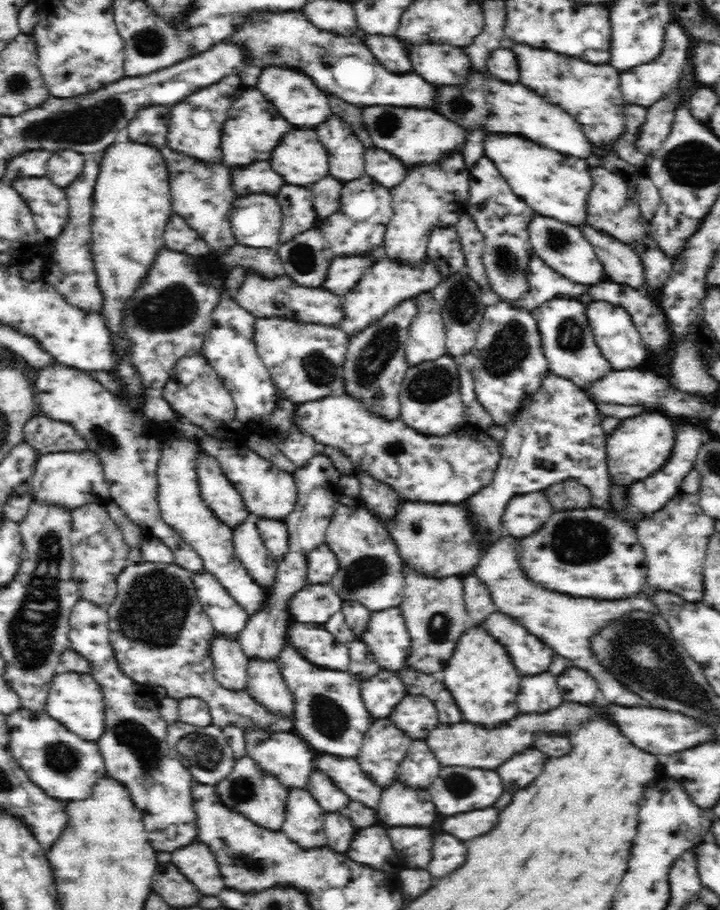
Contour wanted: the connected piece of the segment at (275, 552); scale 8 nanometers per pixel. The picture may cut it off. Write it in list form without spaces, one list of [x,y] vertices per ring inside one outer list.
[[[254,518],[254,523],[265,547],[276,561],[281,561],[288,552],[289,530],[283,520]]]

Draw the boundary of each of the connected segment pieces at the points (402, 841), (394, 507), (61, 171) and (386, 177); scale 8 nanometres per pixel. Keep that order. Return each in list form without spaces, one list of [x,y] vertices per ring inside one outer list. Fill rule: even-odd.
[[[392,828],[392,846],[410,868],[426,868],[430,862],[432,832],[428,828]]]
[[[360,473],[356,477],[361,490],[360,502],[368,504],[373,514],[381,518],[392,518],[397,514],[402,499],[390,485],[370,477],[368,473]]]
[[[60,150],[50,156],[52,160],[48,162],[46,174],[52,183],[65,189],[68,184],[72,184],[84,168],[84,156],[74,152],[74,150]]]
[[[367,148],[364,153],[364,170],[387,189],[398,186],[406,176],[406,166],[401,160],[378,148]]]

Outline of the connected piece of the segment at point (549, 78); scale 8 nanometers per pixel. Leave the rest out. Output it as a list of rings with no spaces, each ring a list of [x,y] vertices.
[[[502,38],[502,45],[515,52],[516,62],[520,64],[520,82],[552,104],[562,106],[568,114],[580,120],[584,134],[598,148],[612,148],[612,144],[624,132],[624,104],[622,95],[617,90],[620,82],[619,73],[612,65],[590,64],[557,52],[528,47],[526,44],[507,42]]]

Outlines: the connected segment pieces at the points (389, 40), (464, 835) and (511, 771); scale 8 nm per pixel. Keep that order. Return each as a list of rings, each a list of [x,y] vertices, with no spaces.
[[[366,35],[362,42],[382,66],[396,74],[410,72],[410,58],[406,52],[402,52],[400,42],[396,36]]]
[[[486,808],[480,812],[468,812],[464,816],[450,816],[442,822],[444,832],[452,832],[452,836],[460,836],[460,840],[470,840],[476,836],[482,836],[492,830],[496,824],[498,810]]]
[[[524,750],[510,760],[506,760],[496,772],[504,776],[504,784],[508,784],[508,792],[516,792],[534,782],[544,764],[544,754],[540,750]]]

